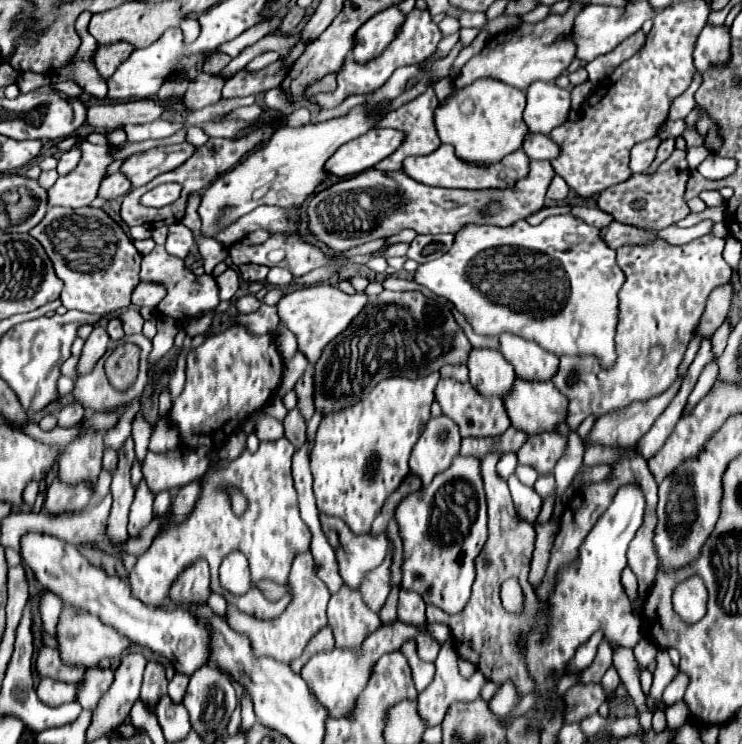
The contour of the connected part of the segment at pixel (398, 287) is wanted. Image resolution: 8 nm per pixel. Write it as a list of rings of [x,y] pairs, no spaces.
[[[386,277],[384,279],[384,289],[390,289],[390,291],[410,291],[410,289],[420,289],[420,285],[416,281],[410,281],[410,279]]]

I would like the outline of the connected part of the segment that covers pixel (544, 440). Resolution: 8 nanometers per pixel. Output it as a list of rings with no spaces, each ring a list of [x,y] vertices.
[[[560,433],[530,435],[526,443],[518,449],[518,463],[536,469],[538,475],[550,475],[558,459],[564,455],[566,443],[568,437]]]

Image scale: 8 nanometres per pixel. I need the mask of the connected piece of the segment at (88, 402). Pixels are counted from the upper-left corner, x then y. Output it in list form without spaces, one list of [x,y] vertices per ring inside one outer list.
[[[142,333],[124,337],[124,341],[136,343],[140,347],[140,371],[136,381],[126,391],[116,391],[108,383],[104,373],[104,361],[112,351],[110,347],[108,353],[96,363],[94,371],[88,373],[88,377],[78,377],[74,381],[74,391],[72,391],[74,401],[78,401],[90,411],[100,411],[100,409],[112,409],[112,405],[124,405],[124,401],[132,401],[144,391],[144,385],[148,383],[148,353],[152,351],[152,343]]]

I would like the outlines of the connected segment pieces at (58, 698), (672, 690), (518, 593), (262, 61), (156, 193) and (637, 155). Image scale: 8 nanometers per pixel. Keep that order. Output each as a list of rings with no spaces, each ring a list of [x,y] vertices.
[[[43,678],[38,685],[38,697],[46,705],[64,705],[76,699],[76,684]]]
[[[678,673],[676,679],[674,679],[666,689],[664,689],[662,703],[664,703],[664,705],[672,705],[672,703],[676,703],[676,701],[682,701],[688,683],[690,683],[688,675],[686,675],[686,673]]]
[[[516,579],[504,581],[502,591],[500,591],[500,599],[502,599],[502,605],[508,613],[520,613],[524,609],[524,593],[522,593],[522,587]]]
[[[276,51],[262,53],[262,55],[258,55],[254,61],[250,61],[250,63],[246,65],[246,71],[260,71],[260,69],[268,67],[270,63],[274,63],[276,59],[278,59],[278,53],[276,53]]]
[[[164,183],[164,185],[158,185],[152,191],[144,193],[140,197],[140,203],[144,207],[164,207],[164,205],[174,203],[180,197],[180,191],[182,191],[182,187],[178,183]]]
[[[654,135],[654,137],[650,137],[650,139],[642,141],[642,143],[636,143],[632,147],[632,159],[630,159],[632,173],[642,173],[654,163],[658,145],[660,145],[660,137]]]

